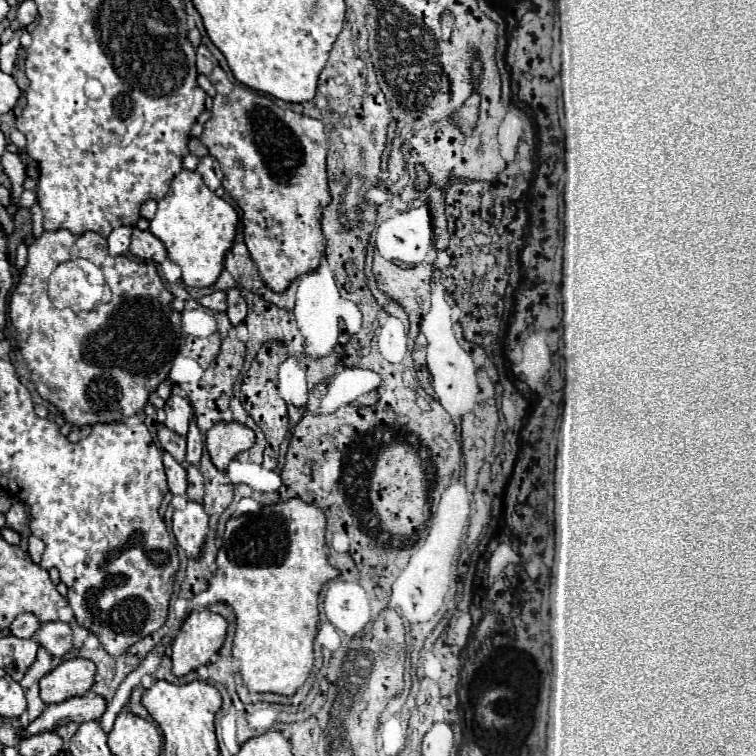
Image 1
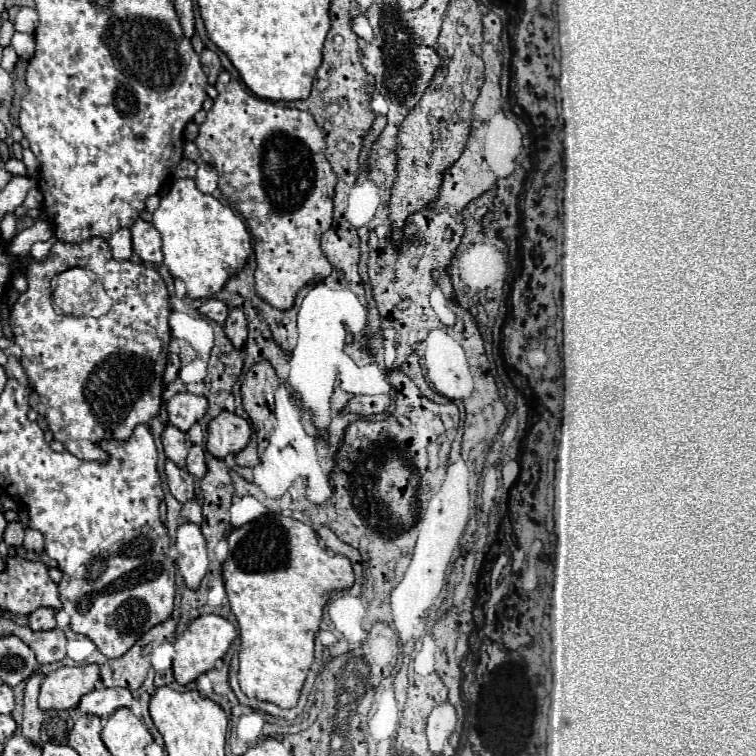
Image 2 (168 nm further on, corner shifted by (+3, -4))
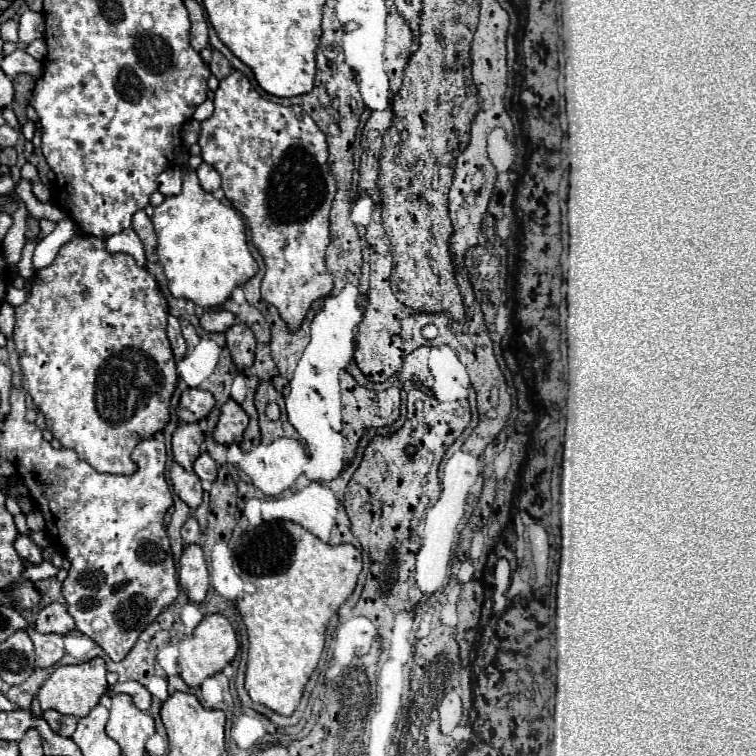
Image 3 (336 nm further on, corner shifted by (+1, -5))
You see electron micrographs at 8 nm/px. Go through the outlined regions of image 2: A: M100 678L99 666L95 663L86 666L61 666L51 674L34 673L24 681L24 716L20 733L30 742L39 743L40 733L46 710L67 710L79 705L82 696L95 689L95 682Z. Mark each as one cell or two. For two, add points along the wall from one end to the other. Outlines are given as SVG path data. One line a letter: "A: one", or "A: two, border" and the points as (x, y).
A: two, border (44, 675), (41, 678), (37, 696), (37, 704), (44, 711)

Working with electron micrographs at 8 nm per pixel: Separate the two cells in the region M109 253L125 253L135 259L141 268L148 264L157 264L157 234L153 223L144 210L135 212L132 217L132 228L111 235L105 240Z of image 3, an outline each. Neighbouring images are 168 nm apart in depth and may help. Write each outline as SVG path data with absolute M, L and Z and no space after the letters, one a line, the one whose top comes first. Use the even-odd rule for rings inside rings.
M139 210L133 215L132 229L143 242L147 264L151 264L151 261L152 264L157 264L157 234L144 210Z
M132 228L124 229L121 233L111 235L105 240L105 246L109 253L131 255L139 267L148 267L143 242L141 242L141 238Z

